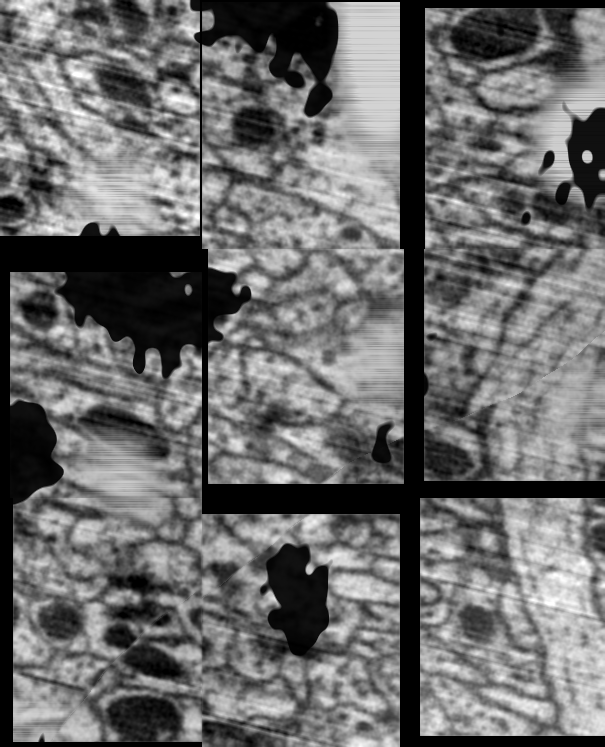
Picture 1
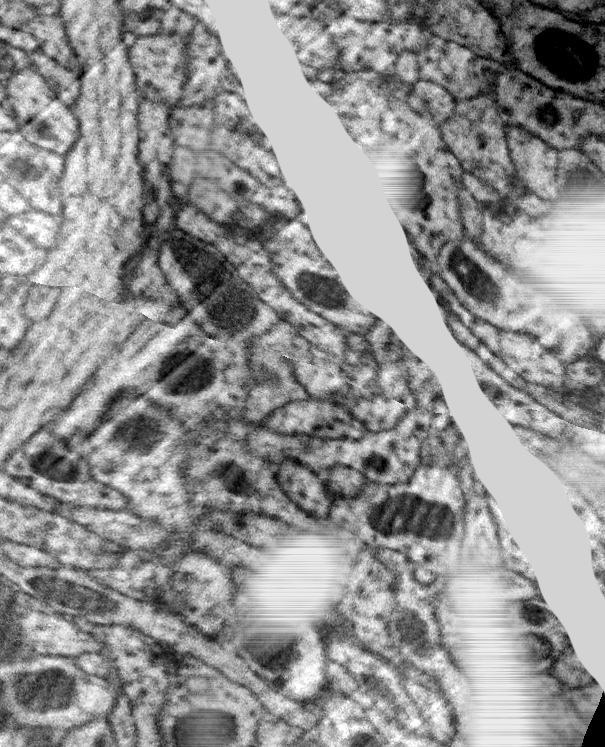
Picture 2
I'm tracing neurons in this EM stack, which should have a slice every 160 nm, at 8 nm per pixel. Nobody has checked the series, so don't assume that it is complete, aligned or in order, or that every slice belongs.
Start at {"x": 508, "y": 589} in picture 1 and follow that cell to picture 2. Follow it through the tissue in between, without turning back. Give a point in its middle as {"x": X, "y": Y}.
{"x": 159, "y": 62}

